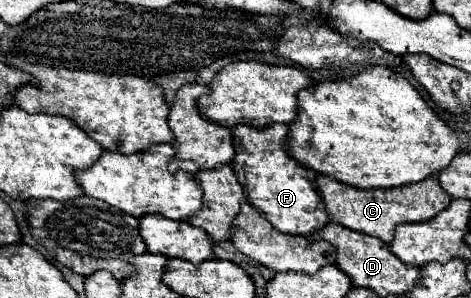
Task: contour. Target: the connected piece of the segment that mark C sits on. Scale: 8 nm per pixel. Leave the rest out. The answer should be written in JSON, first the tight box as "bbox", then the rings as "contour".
{"bbox":[316,175,452,243],"contour":[[[316,175],[316,187],[318,193],[322,195],[330,221],[336,221],[352,231],[378,237],[384,243],[392,241],[396,225],[430,221],[452,201],[452,197],[440,187],[438,179],[434,177],[422,179],[420,183],[396,187],[396,189],[354,189],[346,183],[330,179],[328,175]]]}

